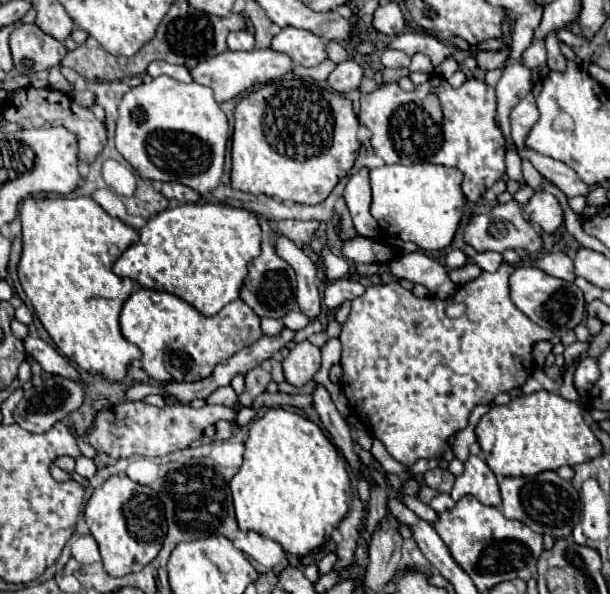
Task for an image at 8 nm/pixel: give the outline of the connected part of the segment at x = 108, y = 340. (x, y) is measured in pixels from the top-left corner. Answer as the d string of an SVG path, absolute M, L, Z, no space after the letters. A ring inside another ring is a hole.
M27 198L21 206L23 224L23 254L18 265L21 286L31 300L37 318L53 338L59 352L93 376L103 376L109 382L121 382L133 360L141 358L141 350L127 342L119 328L119 314L125 300L133 292L133 280L113 274L115 260L139 240L139 234L125 226L119 218L111 218L93 198Z

